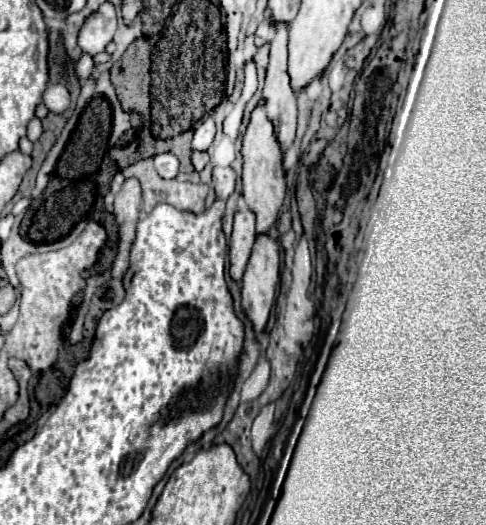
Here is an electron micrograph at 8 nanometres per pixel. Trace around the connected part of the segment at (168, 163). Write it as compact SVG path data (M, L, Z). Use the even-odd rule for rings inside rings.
M160 153L154 157L156 171L162 179L174 179L178 175L178 159L172 153Z

